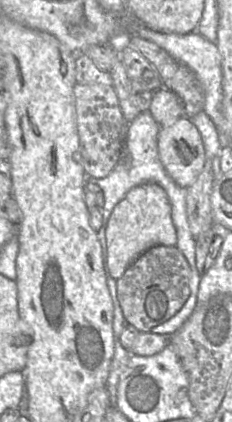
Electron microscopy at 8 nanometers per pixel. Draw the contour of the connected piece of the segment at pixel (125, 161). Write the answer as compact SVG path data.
M148 110L140 112L134 120L127 125L122 159L106 177L89 177L89 181L97 184L104 195L109 195L109 192L111 192L109 209L113 209L115 205L124 198L127 192L135 186L146 183L156 183L161 186L171 205L171 217L177 234L176 247L183 253L193 272L193 270L197 270L195 263L196 240L190 232L187 220L186 189L178 186L162 166L157 146L159 129L159 124L153 119Z

